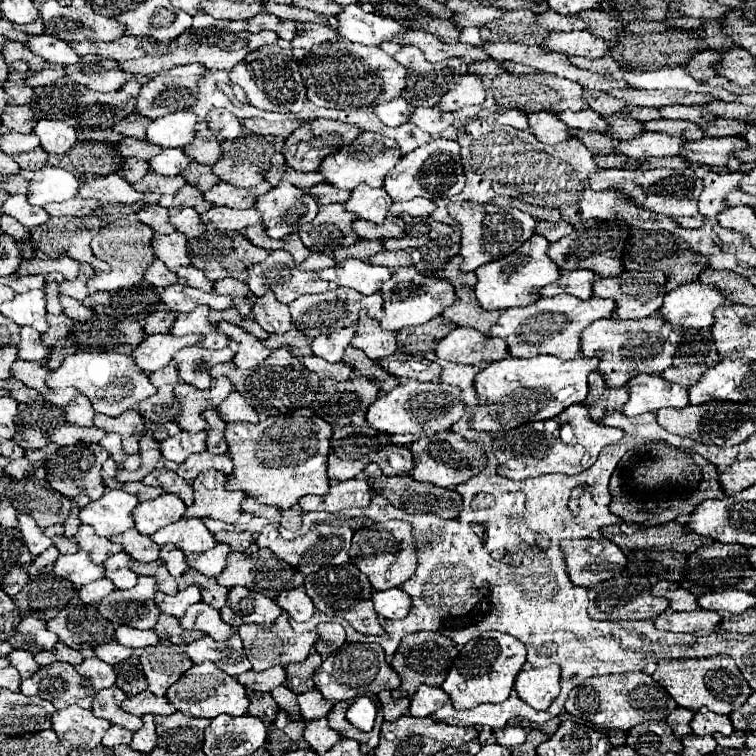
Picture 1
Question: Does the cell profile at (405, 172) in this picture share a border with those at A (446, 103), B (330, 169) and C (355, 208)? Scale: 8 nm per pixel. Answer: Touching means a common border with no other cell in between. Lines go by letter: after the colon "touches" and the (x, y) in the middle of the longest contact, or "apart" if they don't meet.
A: apart
B: touches (389, 169)
C: touches (388, 194)

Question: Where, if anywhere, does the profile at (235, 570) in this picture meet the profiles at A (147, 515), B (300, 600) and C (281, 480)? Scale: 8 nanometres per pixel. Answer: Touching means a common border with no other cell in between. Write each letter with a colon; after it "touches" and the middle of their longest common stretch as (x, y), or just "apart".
A: apart
B: touches (287, 589)
C: apart

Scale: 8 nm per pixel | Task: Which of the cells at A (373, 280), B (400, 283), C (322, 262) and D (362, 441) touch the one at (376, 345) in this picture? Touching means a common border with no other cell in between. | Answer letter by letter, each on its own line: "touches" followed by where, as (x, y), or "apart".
A: apart
B: touches (384, 329)
C: apart
D: apart

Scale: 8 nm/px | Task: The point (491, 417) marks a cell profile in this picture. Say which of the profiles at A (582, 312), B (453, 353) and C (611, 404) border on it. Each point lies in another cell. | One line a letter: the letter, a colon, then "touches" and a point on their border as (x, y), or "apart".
A: touches (548, 355)
B: touches (498, 360)
C: touches (588, 384)

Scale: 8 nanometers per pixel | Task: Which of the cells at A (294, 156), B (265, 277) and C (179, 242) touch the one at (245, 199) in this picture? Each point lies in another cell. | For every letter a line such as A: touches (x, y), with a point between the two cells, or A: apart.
A: apart
B: apart
C: apart

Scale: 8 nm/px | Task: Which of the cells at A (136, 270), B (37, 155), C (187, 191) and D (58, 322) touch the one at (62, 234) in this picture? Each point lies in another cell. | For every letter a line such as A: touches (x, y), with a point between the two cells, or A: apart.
A: touches (96, 256)
B: apart
C: apart
D: apart

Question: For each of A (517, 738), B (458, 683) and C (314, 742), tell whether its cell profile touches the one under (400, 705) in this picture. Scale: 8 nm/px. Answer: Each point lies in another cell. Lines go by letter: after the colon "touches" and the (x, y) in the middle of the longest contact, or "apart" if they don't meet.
A: apart
B: apart
C: apart

